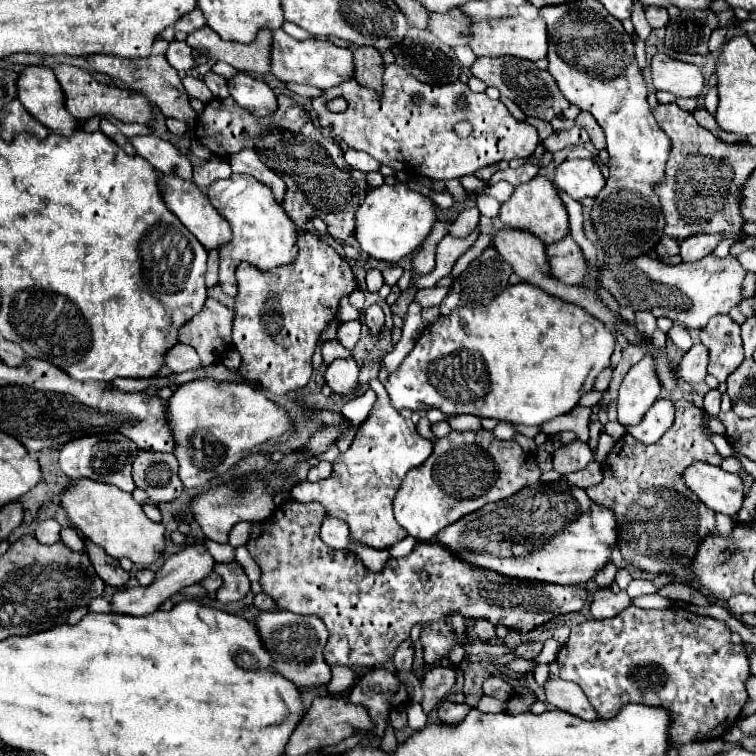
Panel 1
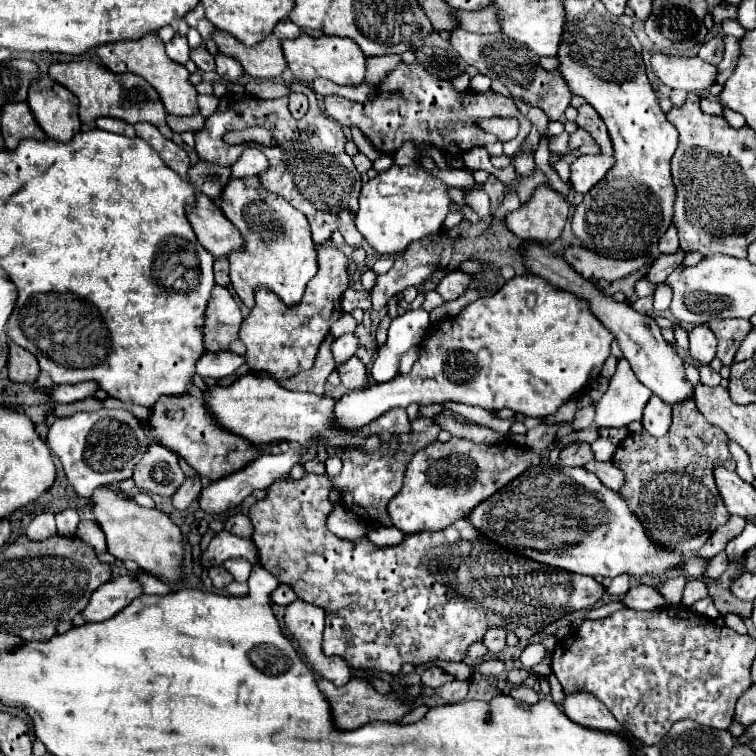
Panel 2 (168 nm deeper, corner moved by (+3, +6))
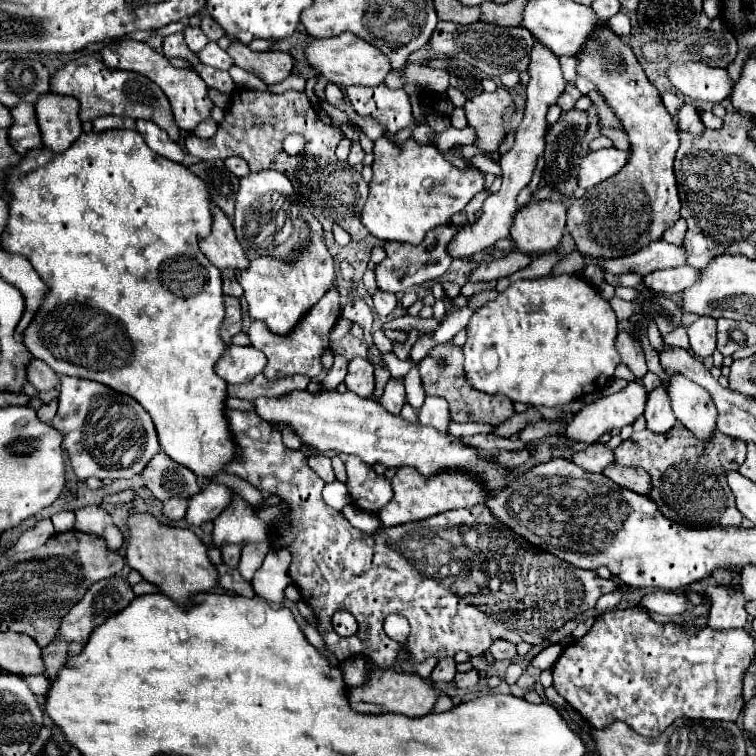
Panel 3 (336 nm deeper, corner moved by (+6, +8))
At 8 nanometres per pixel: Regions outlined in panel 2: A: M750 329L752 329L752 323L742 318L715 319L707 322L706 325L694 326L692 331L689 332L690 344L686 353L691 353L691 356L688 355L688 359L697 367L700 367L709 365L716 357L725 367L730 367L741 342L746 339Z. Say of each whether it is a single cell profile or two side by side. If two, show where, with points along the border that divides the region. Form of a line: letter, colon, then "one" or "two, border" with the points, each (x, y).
A: two, border (706, 325), (716, 339), (715, 356)

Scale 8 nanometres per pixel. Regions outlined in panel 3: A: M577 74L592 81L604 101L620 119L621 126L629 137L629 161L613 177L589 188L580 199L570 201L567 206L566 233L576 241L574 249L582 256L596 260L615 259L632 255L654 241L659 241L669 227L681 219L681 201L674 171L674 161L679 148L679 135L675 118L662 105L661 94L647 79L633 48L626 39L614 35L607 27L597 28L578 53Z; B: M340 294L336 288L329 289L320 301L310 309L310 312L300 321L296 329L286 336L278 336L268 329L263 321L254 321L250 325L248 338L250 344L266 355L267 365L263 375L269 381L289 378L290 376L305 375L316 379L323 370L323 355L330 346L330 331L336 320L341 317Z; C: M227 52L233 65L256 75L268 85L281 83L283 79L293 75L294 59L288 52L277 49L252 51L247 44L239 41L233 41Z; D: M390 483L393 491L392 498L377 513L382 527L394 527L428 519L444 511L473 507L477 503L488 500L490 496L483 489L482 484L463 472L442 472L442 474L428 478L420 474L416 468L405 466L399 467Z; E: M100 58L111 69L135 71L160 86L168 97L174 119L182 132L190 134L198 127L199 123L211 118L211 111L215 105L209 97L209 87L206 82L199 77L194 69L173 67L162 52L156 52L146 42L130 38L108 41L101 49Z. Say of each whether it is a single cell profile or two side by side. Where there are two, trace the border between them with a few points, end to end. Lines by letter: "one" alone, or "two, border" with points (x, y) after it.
A: one
B: one
C: one
D: one
E: one

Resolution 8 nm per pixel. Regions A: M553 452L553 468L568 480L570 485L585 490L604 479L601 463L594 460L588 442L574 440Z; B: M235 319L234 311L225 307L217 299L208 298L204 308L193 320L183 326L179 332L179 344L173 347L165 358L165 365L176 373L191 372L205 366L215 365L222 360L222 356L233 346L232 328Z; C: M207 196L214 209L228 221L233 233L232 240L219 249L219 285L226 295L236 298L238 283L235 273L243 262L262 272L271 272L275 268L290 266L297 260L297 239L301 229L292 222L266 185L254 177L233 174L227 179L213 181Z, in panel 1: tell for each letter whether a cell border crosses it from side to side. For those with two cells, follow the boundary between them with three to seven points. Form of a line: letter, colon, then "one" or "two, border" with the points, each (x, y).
A: two, border (593, 460), (583, 468), (567, 472), (563, 476)
B: two, border (179, 342), (188, 344), (205, 365)
C: one

